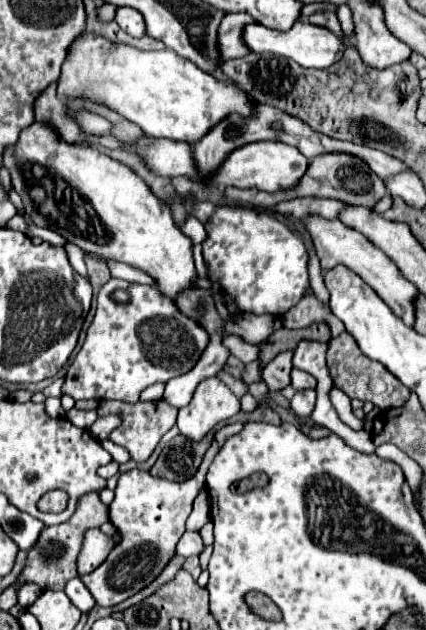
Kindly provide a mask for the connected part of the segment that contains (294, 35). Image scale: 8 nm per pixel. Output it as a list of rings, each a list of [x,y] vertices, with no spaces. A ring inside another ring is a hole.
[[[297,20],[297,24],[293,24],[293,28],[289,32],[277,32],[271,28],[265,28],[261,24],[249,24],[245,28],[245,44],[253,50],[253,52],[271,52],[271,54],[279,54],[285,58],[295,60],[299,66],[303,68],[329,68],[331,64],[339,62],[343,58],[343,52],[347,50],[345,42],[341,36],[329,32],[329,28],[321,28],[321,26],[313,26],[309,22]]]

